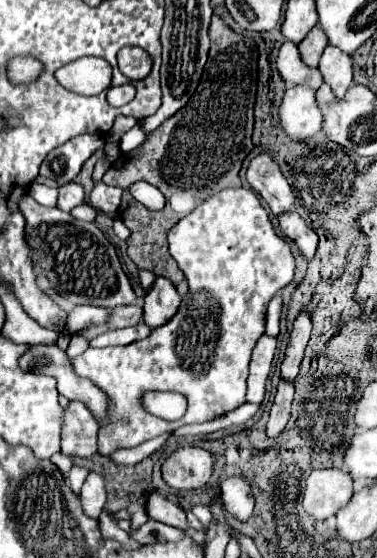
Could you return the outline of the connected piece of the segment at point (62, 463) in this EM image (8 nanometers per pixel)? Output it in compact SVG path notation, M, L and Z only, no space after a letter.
M62 452L54 454L51 457L51 461L60 469L64 476L66 475L66 472L69 471L73 466L73 458L63 454Z

